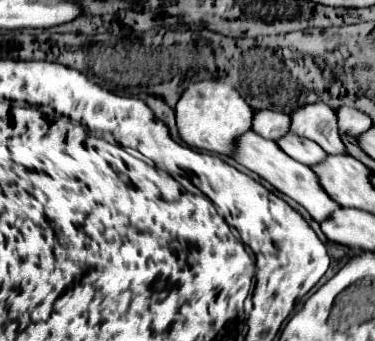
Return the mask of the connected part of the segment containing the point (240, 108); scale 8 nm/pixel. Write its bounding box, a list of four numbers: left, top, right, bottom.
[175,79,253,155]

